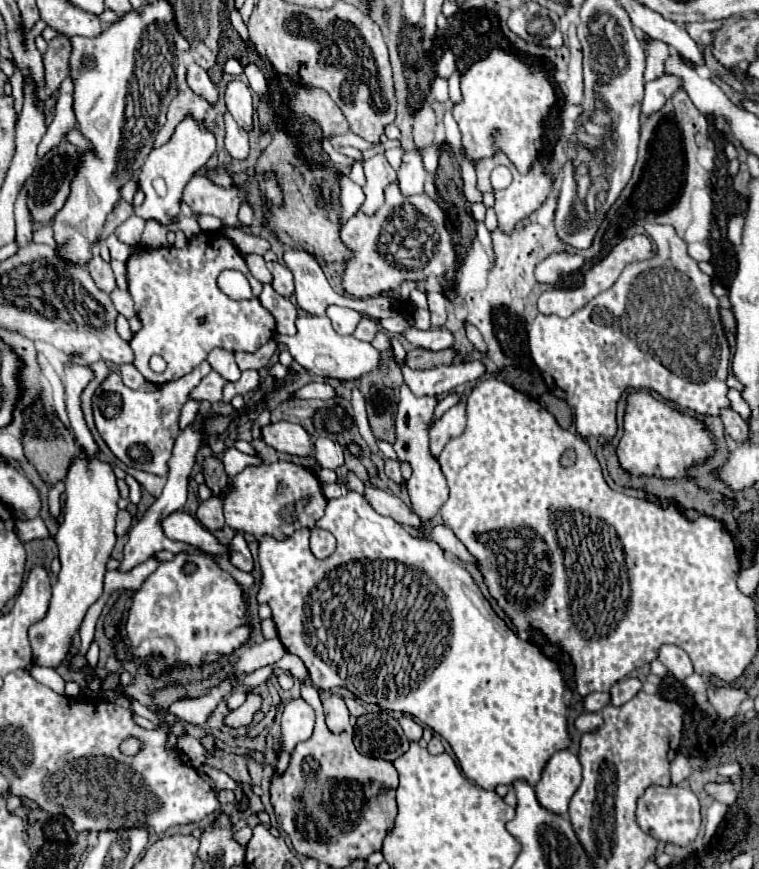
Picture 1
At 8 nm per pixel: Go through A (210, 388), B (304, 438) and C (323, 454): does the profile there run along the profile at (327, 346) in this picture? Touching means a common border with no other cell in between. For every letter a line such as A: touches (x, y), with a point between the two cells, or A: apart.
A: apart
B: apart
C: apart

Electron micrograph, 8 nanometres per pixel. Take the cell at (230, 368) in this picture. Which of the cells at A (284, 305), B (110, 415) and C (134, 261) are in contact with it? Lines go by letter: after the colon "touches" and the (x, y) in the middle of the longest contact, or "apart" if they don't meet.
A: apart
B: touches (209, 364)
C: touches (220, 348)

